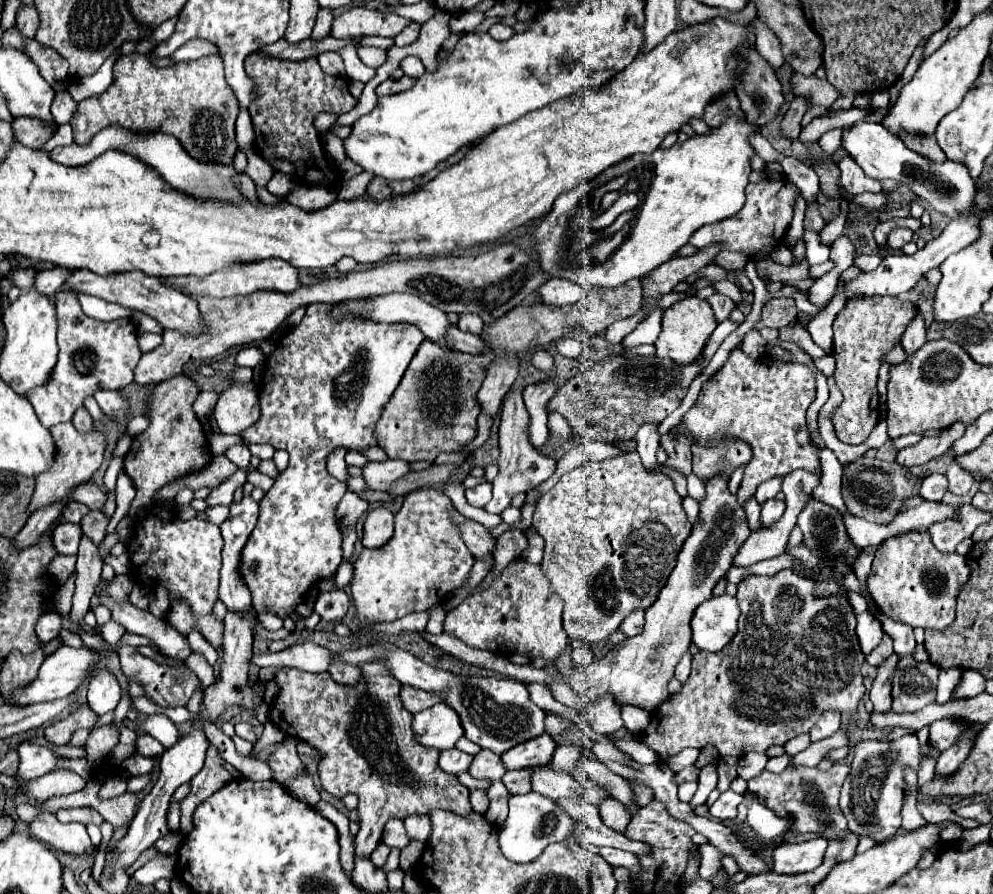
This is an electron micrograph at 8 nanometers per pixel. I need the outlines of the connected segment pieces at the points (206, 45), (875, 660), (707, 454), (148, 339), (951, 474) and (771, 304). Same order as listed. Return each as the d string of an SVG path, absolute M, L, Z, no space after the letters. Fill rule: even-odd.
M192 39L188 43L184 43L182 47L178 47L170 61L172 65L180 63L180 61L190 61L190 59L200 59L204 55L212 55L212 53L218 53L218 47L214 47L210 41L204 41L204 39Z
M886 633L886 635L884 635L884 639L882 639L882 643L880 643L880 645L878 645L878 647L876 647L868 657L866 657L866 661L868 661L870 665L876 665L876 667L878 667L884 659L888 659L888 657L894 653L892 643L894 643L894 641L892 641L892 637Z
M728 439L724 447L692 447L692 471L702 479L710 479L718 471L732 475L736 467L748 463L752 457L752 447L740 443L740 439Z
M142 333L138 335L138 345L142 353L154 351L154 347L158 347L162 343L162 335L154 335L154 333Z
M956 463L948 467L946 477L948 477L950 485L952 485L952 487L948 487L948 491L950 491L952 495L960 495L960 493L966 495L974 484L974 477L972 477L968 471L964 473Z
M782 297L782 299L770 299L764 303L762 309L762 321L756 325L756 329L762 327L774 327L774 329L782 329L786 325L790 325L792 321L796 321L796 305L792 303L790 297Z

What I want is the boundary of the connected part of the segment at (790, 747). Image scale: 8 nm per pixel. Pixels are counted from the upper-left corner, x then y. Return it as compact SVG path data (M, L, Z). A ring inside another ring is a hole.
M804 733L804 735L798 735L798 737L790 739L790 741L784 745L784 749L786 749L786 753L788 753L788 755L796 755L798 751L806 749L806 747L808 747L808 743L810 743L810 737Z

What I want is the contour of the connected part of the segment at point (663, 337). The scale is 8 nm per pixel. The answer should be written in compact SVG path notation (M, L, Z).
M686 297L678 303L674 303L672 307L668 307L664 311L664 317L662 317L662 333L660 333L660 339L654 343L660 357L670 357L674 363L680 363L680 365L688 365L688 363L696 363L700 359L700 353L704 351L706 347L706 341L710 339L714 327L718 325L716 317L714 317L714 311L712 307L698 299L698 297Z

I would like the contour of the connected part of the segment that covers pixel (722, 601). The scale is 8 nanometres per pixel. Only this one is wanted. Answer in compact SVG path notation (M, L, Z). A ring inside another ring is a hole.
M724 593L704 601L700 607L696 607L690 623L692 643L696 643L698 649L712 653L724 649L736 635L738 615L740 609L736 597Z

